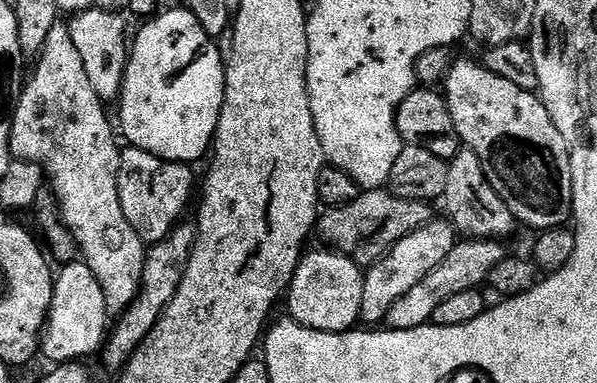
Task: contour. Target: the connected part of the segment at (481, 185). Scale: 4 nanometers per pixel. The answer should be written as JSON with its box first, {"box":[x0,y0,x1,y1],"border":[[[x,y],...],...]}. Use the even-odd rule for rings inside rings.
{"box":[443,148,515,240],"border":[[[462,148],[454,158],[448,159],[447,165],[449,171],[443,195],[444,213],[457,229],[458,235],[469,240],[505,240],[515,227],[515,219],[511,208],[503,204],[503,196],[499,196],[499,192],[491,188],[491,180],[487,180],[483,164],[479,164],[479,156]]]}

